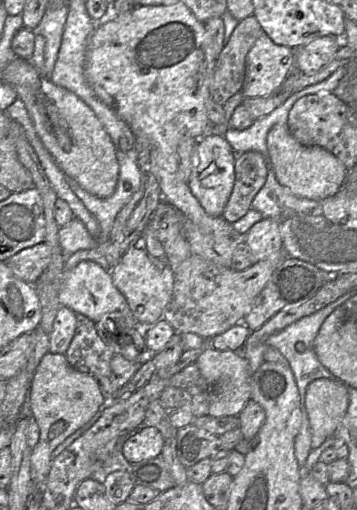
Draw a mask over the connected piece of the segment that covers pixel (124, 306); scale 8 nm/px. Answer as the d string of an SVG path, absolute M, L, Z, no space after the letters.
M82 261L74 268L65 270L60 286L59 303L76 314L82 314L97 322L103 315L118 312L126 320L127 326L140 326L133 315L124 295L115 287L111 273L93 261Z

